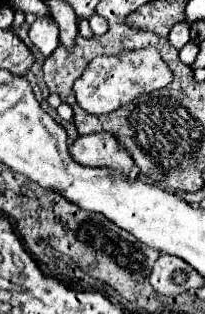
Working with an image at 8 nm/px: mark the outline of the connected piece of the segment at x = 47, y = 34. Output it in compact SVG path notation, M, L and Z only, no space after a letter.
M37 18L31 24L29 38L45 58L51 56L55 52L55 48L59 46L59 32L57 32L57 26L51 18Z

